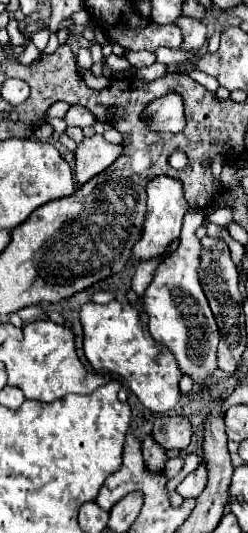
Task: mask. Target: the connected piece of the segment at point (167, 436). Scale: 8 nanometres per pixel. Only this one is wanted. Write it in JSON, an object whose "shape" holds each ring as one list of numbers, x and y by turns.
{"shape":[[158,416,154,420,152,436,158,444,162,444,168,450,184,450,190,444,192,428,190,422,182,416]]}

